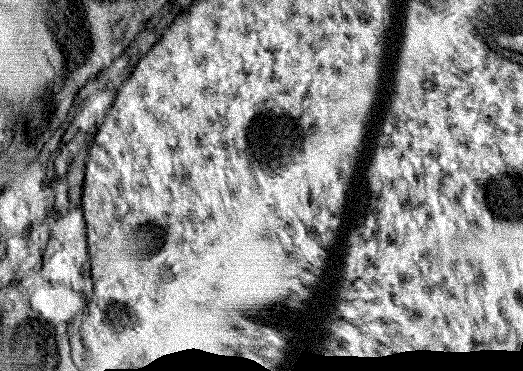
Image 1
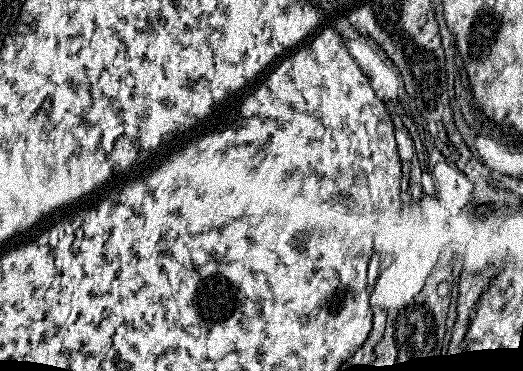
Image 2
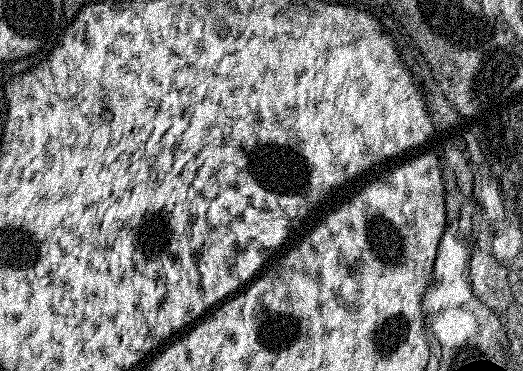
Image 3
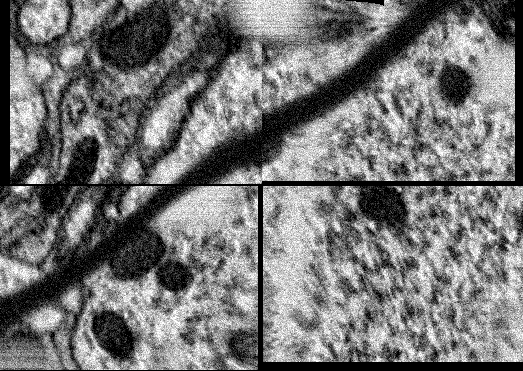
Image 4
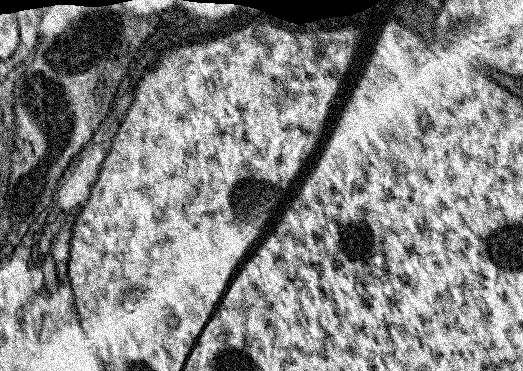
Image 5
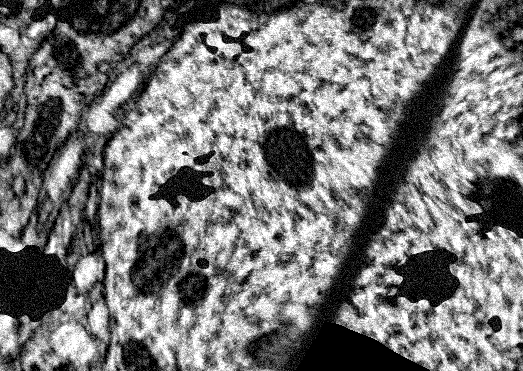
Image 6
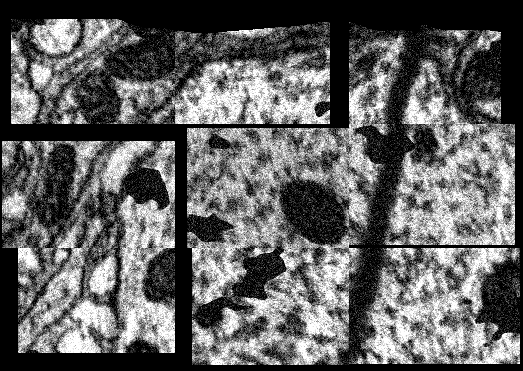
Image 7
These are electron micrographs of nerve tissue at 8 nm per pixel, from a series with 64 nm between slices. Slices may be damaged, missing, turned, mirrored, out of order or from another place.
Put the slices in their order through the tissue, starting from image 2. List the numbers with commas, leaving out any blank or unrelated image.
2, 5, 1, 3, 7, 6, 4

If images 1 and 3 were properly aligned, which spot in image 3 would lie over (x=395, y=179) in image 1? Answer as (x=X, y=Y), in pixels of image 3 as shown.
(x=119, y=221)

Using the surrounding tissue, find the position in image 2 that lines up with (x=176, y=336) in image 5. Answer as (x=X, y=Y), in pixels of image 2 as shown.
(x=296, y=261)

